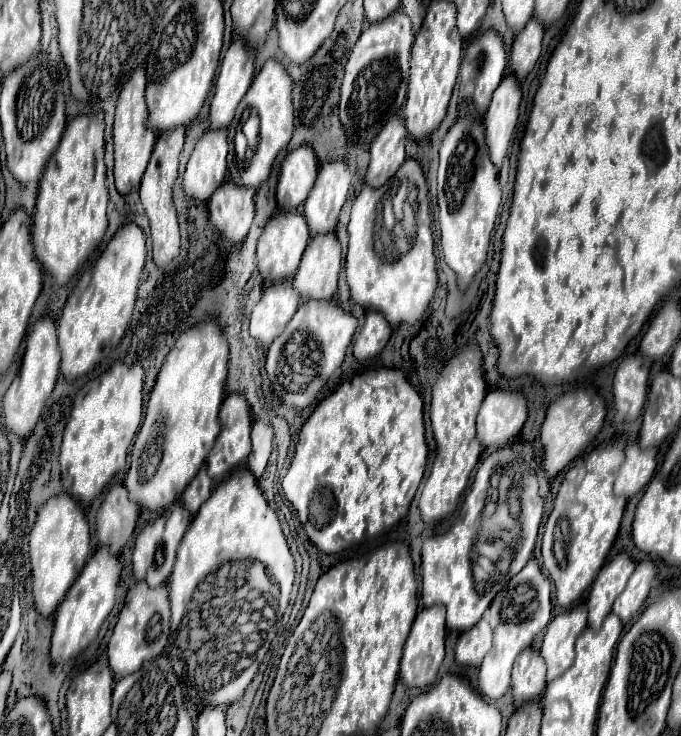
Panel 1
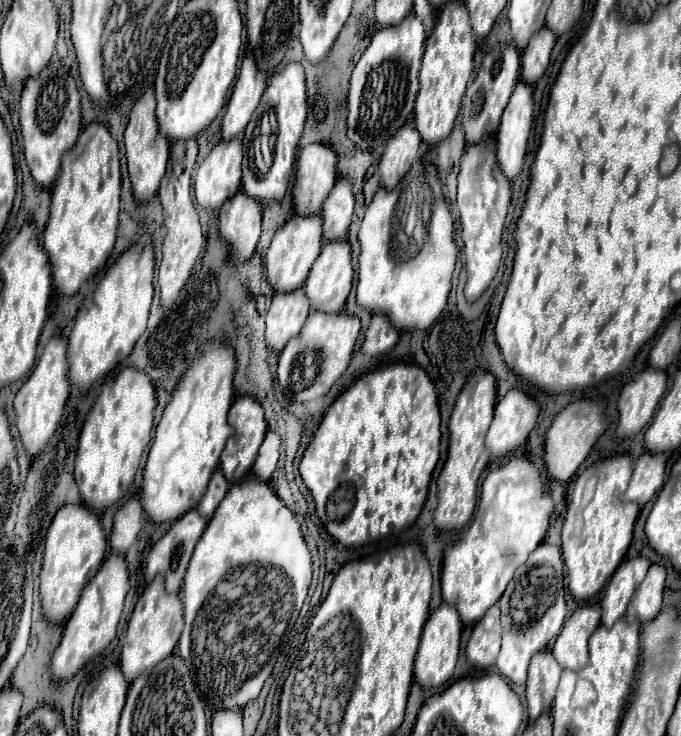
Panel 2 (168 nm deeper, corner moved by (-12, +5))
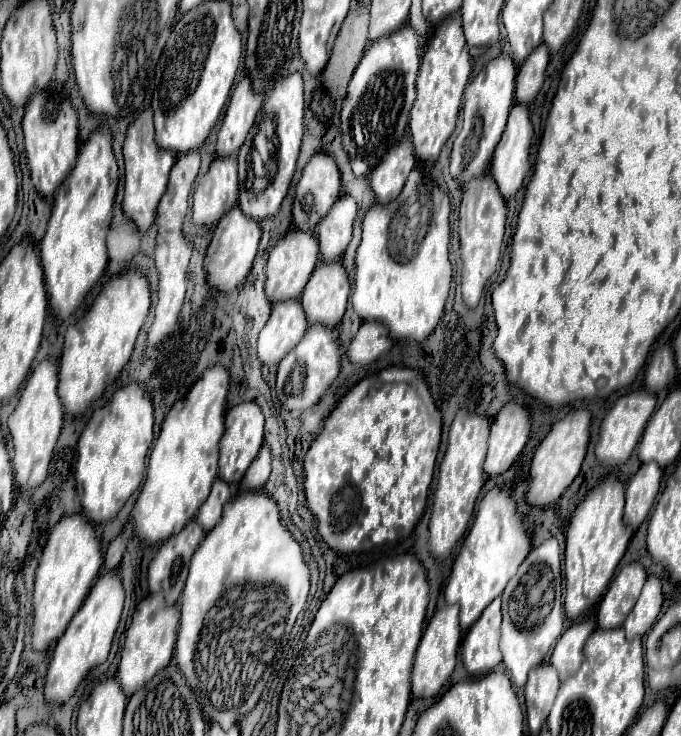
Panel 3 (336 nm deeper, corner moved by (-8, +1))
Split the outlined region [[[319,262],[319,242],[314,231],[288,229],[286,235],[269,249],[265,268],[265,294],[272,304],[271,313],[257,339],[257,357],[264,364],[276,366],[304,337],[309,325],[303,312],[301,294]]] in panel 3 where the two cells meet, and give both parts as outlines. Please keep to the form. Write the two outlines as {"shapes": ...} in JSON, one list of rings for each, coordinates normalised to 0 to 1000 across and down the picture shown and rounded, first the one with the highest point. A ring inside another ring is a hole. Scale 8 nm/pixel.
{"shapes":[[[[423,311],[420,319],[410,323],[395,338],[389,364],[389,399],[396,412],[442,406],[442,399],[455,379],[455,374],[468,356],[468,329],[461,314]]],[[[429,406],[405,410],[398,414],[398,425],[391,436],[388,446],[380,452],[382,459],[377,461],[377,485],[394,495],[394,497],[405,497],[414,490],[416,484],[429,477],[432,471],[443,462],[446,454],[454,444],[445,424],[442,406]]]]}

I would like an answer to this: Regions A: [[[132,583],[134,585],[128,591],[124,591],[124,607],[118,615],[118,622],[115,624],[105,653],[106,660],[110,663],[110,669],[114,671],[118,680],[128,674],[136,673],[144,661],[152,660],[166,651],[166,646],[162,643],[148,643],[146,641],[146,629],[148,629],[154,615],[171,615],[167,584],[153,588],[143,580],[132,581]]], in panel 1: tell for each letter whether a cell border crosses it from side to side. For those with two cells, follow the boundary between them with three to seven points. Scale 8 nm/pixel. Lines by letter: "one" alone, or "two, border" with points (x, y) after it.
A: one

